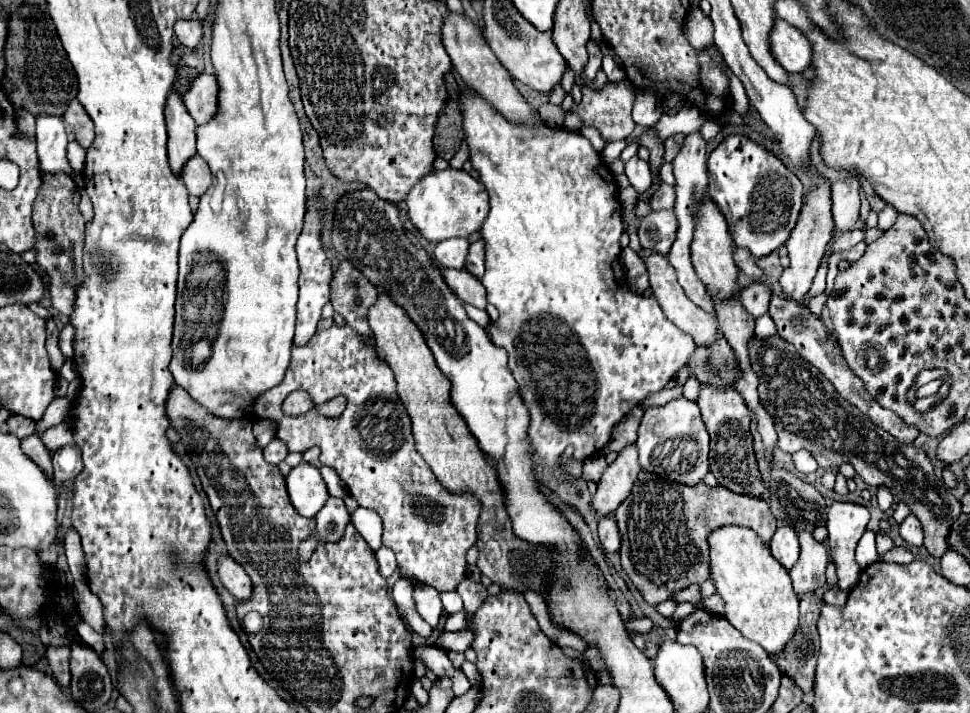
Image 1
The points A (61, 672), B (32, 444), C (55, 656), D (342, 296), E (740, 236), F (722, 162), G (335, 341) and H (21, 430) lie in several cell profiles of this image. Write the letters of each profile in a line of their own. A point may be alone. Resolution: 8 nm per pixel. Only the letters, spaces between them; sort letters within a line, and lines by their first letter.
A C
B
D
E F
G
H

